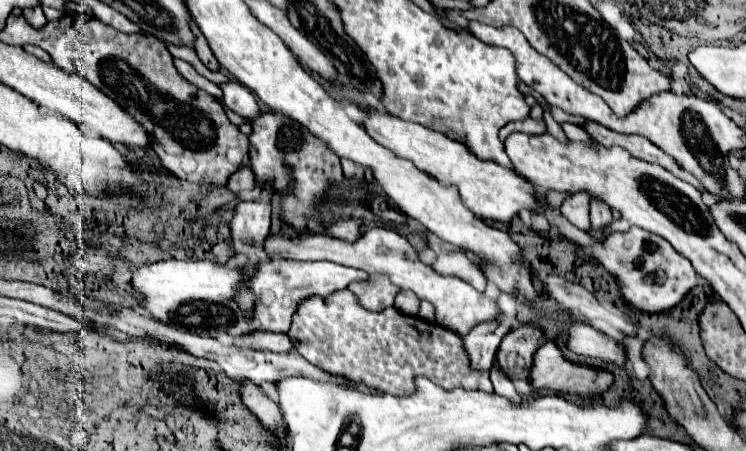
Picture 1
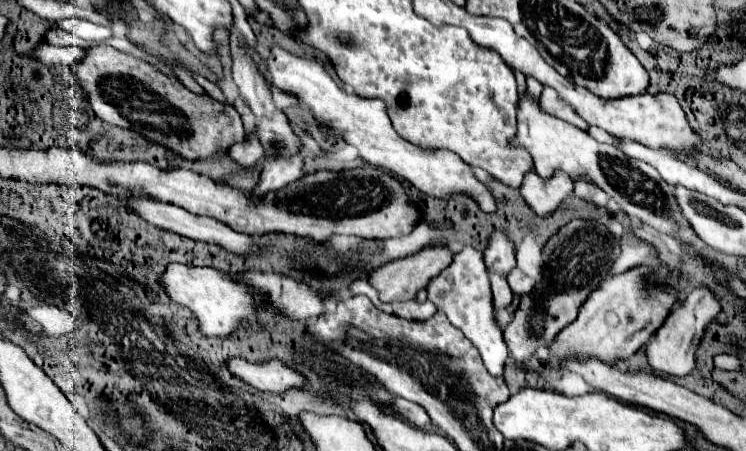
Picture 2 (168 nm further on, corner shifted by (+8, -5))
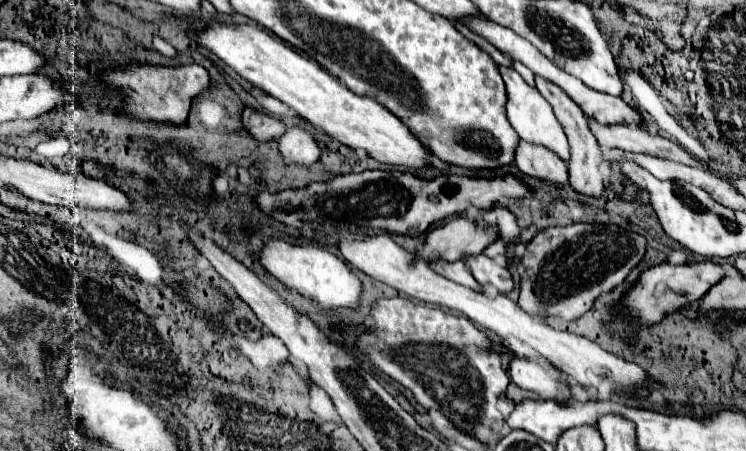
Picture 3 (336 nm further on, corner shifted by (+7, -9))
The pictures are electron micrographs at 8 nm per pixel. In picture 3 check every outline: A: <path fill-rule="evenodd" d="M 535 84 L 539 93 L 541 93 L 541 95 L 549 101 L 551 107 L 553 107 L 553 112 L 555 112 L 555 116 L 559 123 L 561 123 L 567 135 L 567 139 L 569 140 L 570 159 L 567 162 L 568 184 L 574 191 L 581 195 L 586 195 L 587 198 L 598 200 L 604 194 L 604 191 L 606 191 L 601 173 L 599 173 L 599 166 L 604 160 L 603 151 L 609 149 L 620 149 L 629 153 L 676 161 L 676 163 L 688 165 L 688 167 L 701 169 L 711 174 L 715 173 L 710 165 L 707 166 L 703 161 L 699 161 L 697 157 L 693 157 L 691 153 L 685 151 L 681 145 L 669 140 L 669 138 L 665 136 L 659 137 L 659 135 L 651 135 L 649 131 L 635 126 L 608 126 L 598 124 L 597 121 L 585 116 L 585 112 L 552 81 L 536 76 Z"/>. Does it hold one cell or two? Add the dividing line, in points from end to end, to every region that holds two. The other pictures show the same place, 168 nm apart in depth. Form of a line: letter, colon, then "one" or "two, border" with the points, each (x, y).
A: two, border (588, 118), (588, 125), (603, 150)

